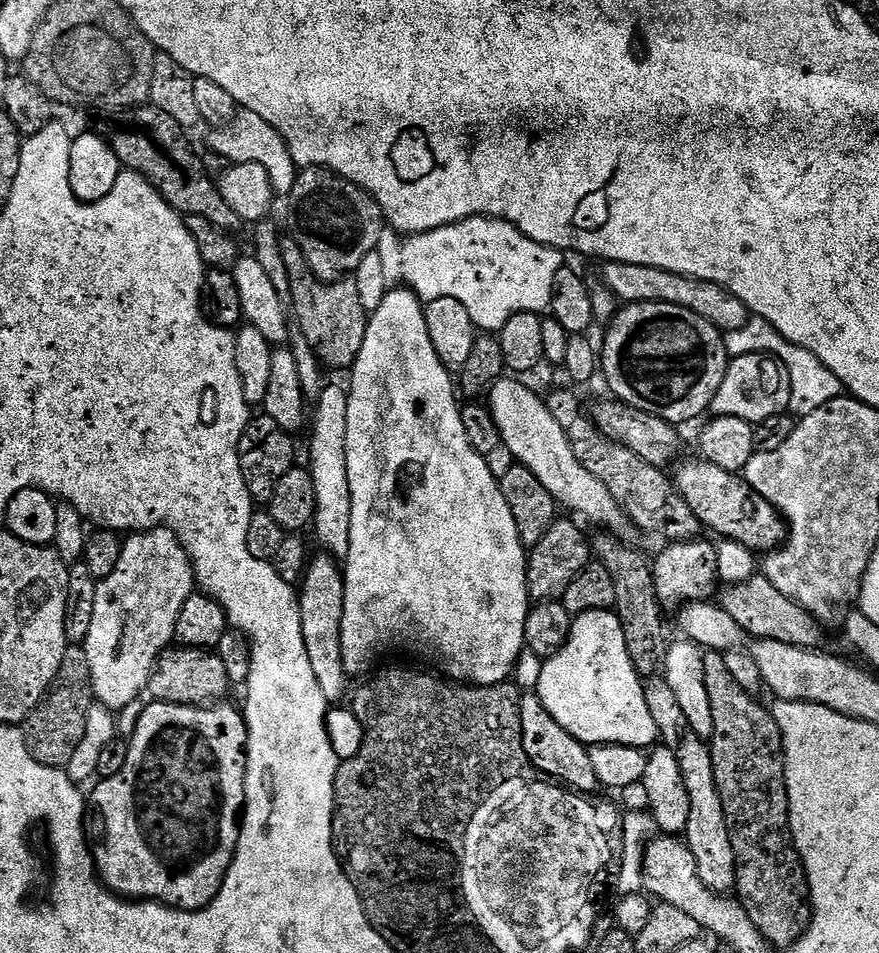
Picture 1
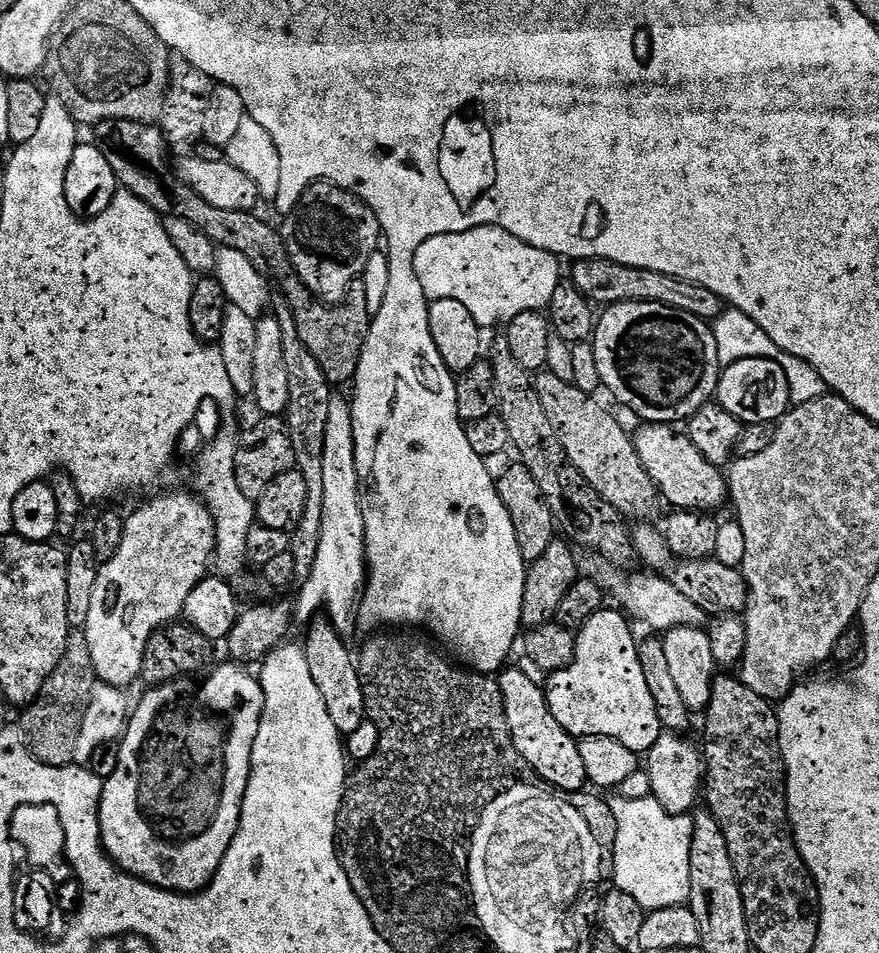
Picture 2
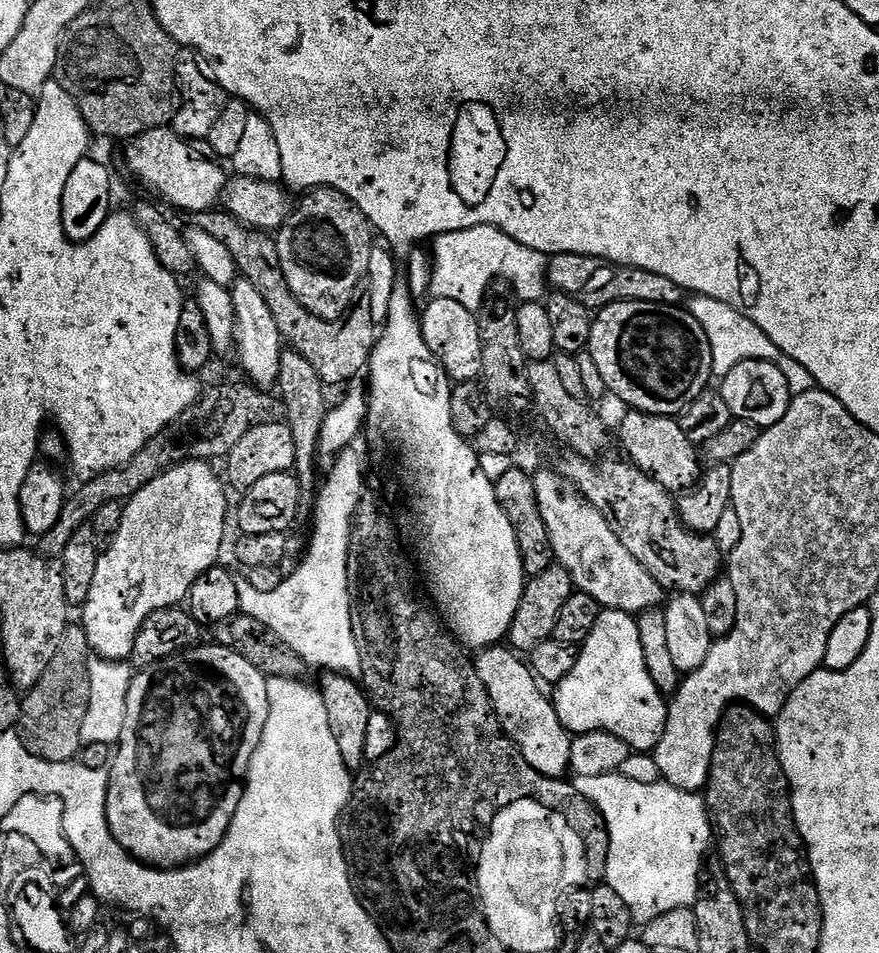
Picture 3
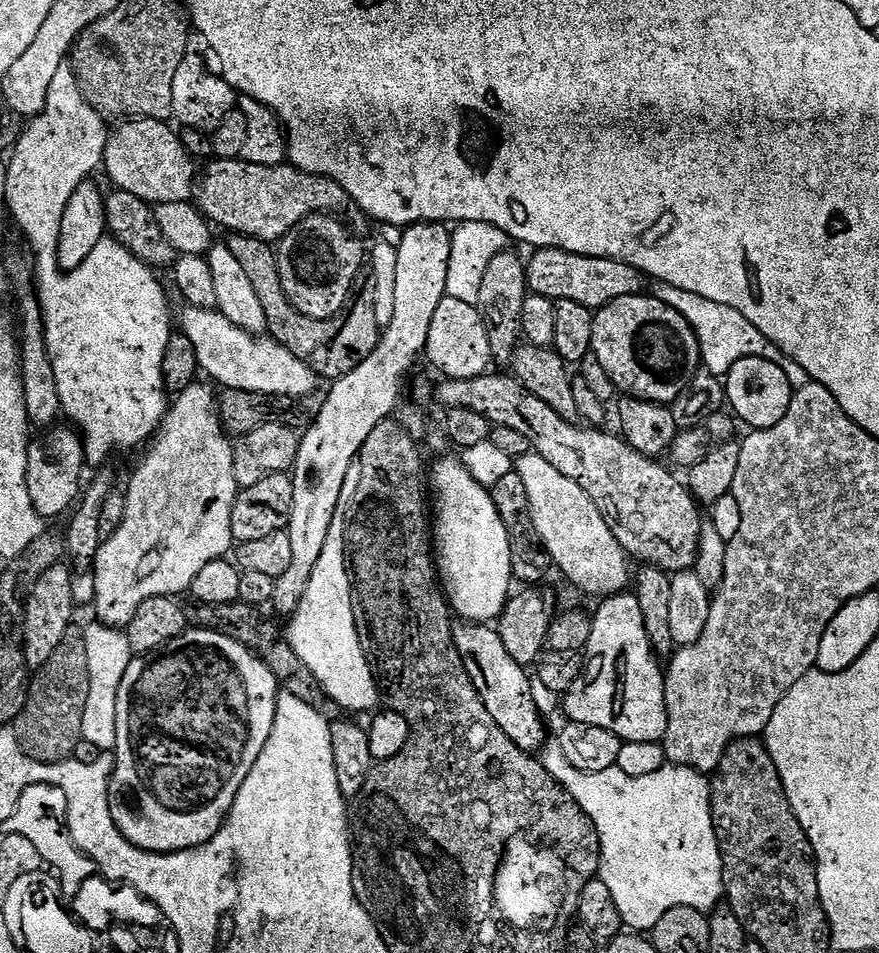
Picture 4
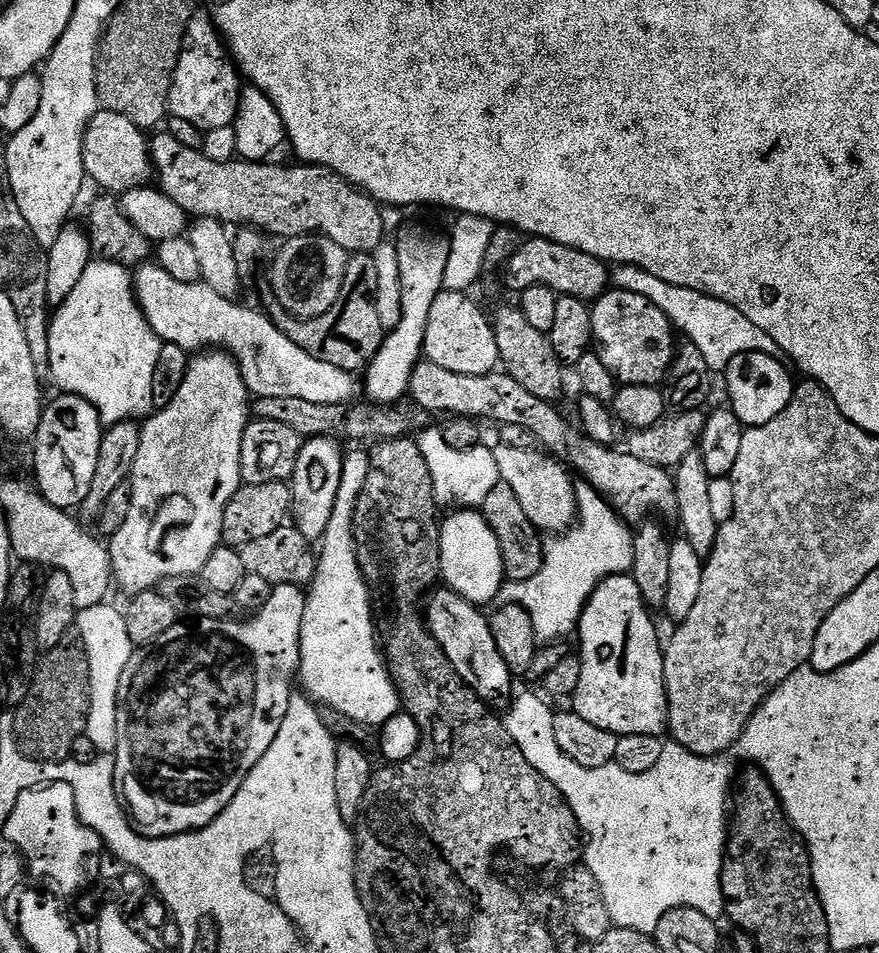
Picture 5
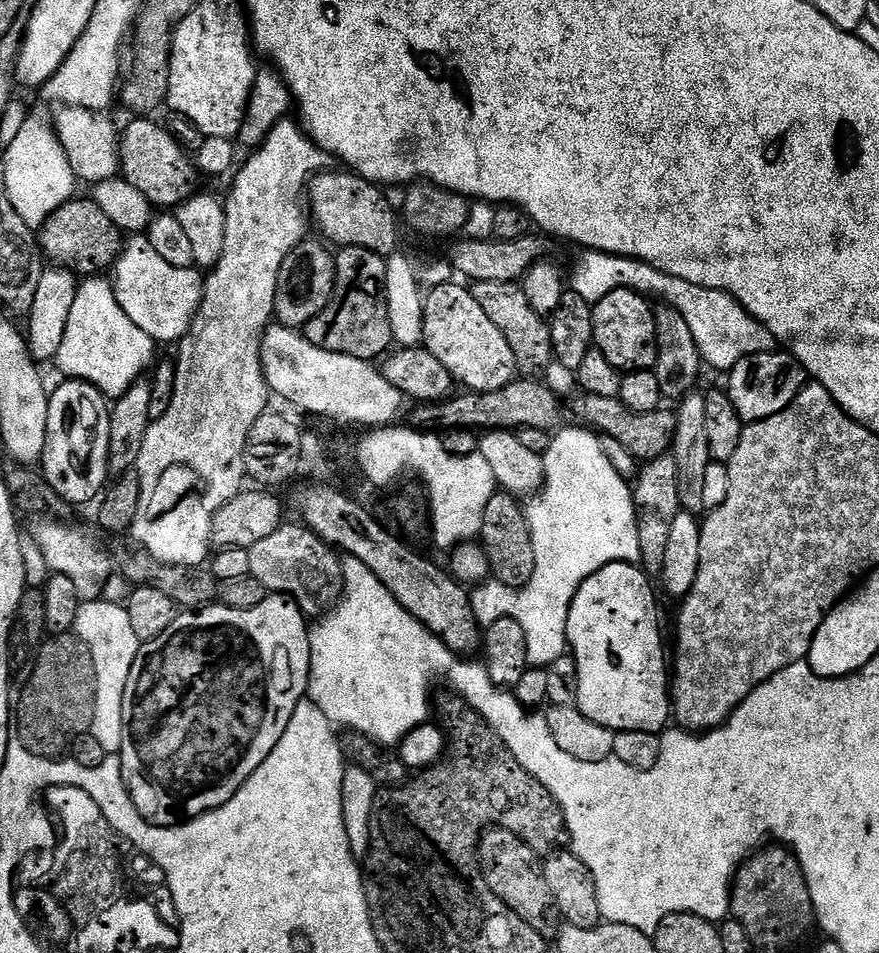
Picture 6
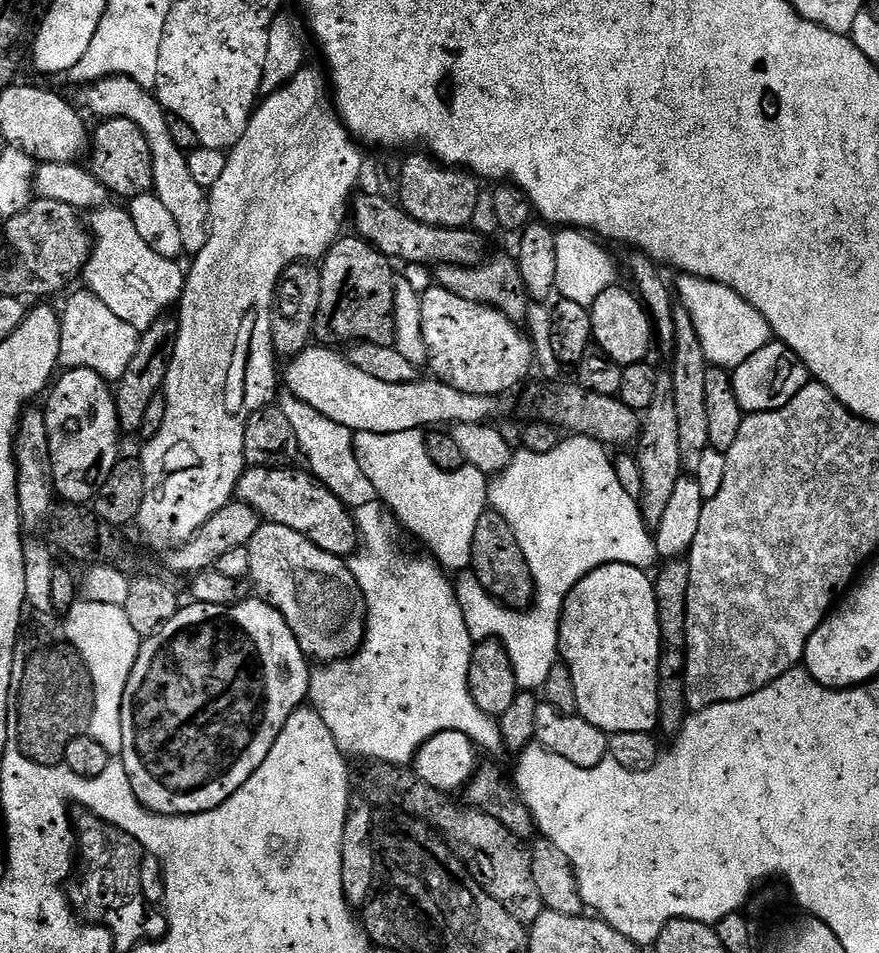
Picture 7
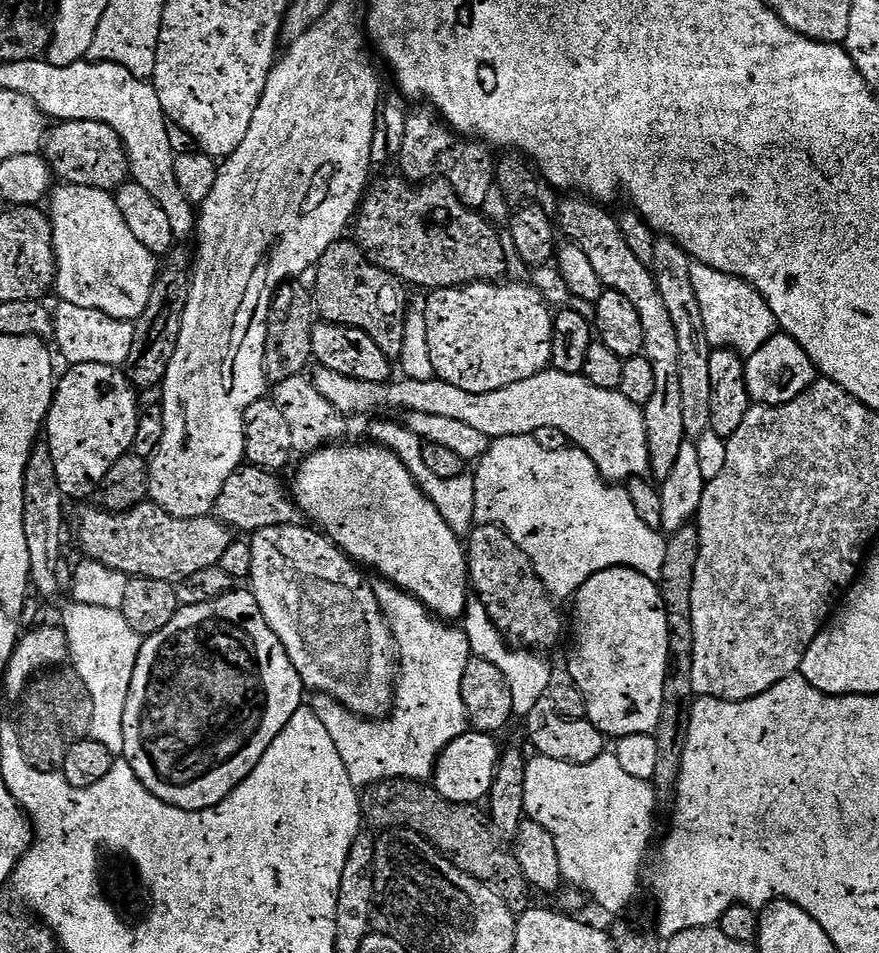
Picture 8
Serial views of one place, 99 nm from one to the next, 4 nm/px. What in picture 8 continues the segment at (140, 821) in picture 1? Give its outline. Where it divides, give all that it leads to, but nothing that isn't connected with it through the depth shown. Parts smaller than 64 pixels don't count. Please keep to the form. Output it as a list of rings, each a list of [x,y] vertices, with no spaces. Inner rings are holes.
[[[233,590],[218,598],[214,602],[202,602],[198,606],[183,606],[180,611],[170,618],[170,623],[162,626],[158,634],[147,637],[140,645],[138,662],[134,666],[134,678],[130,682],[130,694],[126,698],[126,714],[122,714],[122,738],[124,739],[124,751],[122,758],[134,770],[138,782],[150,790],[162,802],[170,806],[178,806],[182,810],[201,812],[207,808],[218,806],[218,802],[225,800],[231,792],[262,762],[262,754],[270,750],[270,742],[282,734],[286,722],[294,718],[294,714],[305,703],[306,689],[298,670],[294,668],[294,662],[290,662],[290,654],[286,652],[286,646],[270,630],[266,618],[262,618],[262,610],[250,590]]]

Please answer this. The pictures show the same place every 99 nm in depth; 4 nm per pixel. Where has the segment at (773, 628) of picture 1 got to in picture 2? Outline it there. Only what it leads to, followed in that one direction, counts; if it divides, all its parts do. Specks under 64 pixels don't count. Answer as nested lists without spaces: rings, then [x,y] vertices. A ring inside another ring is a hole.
[[[640,522],[635,525],[631,529],[632,536],[632,547],[635,548],[636,554],[639,560],[639,563],[643,565],[645,569],[651,570],[653,573],[662,574],[664,579],[670,581],[670,583],[674,586],[674,590],[678,590],[681,594],[686,594],[686,598],[690,598],[690,602],[694,602],[695,604],[703,605],[705,603],[704,600],[709,600],[710,603],[713,604],[714,607],[717,608],[717,613],[720,614],[740,614],[743,613],[744,609],[748,606],[748,583],[744,580],[744,574],[740,571],[739,568],[731,568],[730,566],[726,566],[721,560],[715,558],[705,558],[703,560],[686,560],[683,558],[677,558],[672,555],[672,551],[668,549],[668,544],[664,541],[664,533],[661,531],[659,527],[651,528],[653,525],[648,522]]]

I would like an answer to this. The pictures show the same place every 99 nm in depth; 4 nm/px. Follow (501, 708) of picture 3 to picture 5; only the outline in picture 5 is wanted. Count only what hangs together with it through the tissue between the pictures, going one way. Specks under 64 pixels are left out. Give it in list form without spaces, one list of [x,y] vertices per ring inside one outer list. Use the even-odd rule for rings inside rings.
[[[447,586],[437,587],[427,597],[426,607],[423,609],[430,634],[438,642],[438,646],[442,646],[446,658],[450,658],[450,666],[458,670],[466,686],[470,686],[470,690],[474,690],[485,702],[504,699],[507,701],[513,695],[514,673],[510,670],[510,666],[506,666],[502,654],[498,654],[491,619],[480,612],[483,611],[477,605],[462,598],[462,594]]]

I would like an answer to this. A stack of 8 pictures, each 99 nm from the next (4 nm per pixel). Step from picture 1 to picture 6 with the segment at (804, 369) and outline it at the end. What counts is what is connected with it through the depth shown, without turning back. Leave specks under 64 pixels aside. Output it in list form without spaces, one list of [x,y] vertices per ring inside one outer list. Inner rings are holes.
[[[584,250],[579,253],[576,265],[570,272],[570,288],[590,305],[597,304],[606,294],[619,288],[631,292],[639,292],[645,298],[657,296],[660,304],[669,304],[690,326],[690,334],[694,334],[694,342],[700,351],[701,361],[712,368],[730,370],[742,358],[753,356],[759,352],[771,352],[777,342],[764,324],[759,324],[740,303],[728,292],[710,290],[702,286],[694,286],[694,282],[686,282],[683,278],[674,278],[654,266],[641,260],[632,260],[629,256],[615,256],[609,252]]]

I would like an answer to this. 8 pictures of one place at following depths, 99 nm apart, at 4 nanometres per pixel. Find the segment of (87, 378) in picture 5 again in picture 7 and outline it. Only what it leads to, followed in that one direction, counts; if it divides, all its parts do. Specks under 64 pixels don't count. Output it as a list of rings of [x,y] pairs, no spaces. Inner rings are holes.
[[[81,290],[76,292],[68,300],[64,312],[62,308],[62,323],[60,326],[60,364],[65,369],[69,368],[89,368],[104,377],[109,382],[118,382],[122,374],[126,374],[126,366],[130,366],[130,358],[134,358],[134,350],[138,350],[140,332],[130,326],[130,322],[122,322],[102,298],[98,298],[92,292]]]

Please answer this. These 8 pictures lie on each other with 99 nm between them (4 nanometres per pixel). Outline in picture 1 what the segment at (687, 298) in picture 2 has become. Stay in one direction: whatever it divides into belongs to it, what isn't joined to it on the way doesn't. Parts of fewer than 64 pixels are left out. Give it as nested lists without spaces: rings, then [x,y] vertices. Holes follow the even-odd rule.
[[[617,260],[607,261],[603,268],[602,279],[605,286],[616,295],[617,301],[624,304],[658,302],[670,306],[682,306],[682,310],[690,310],[690,314],[698,314],[698,318],[706,318],[706,322],[710,322],[710,326],[714,326],[722,334],[746,326],[746,322],[750,319],[748,307],[714,282],[706,282],[693,276],[683,276],[654,266],[642,266]]]

